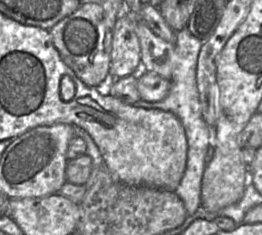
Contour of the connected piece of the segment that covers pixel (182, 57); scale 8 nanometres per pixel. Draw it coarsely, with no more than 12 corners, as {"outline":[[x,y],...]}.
{"outline":[[176,32],[168,95],[133,106],[172,112],[187,140],[184,174],[174,190],[188,215],[201,204],[213,129],[196,82],[203,42]]}

